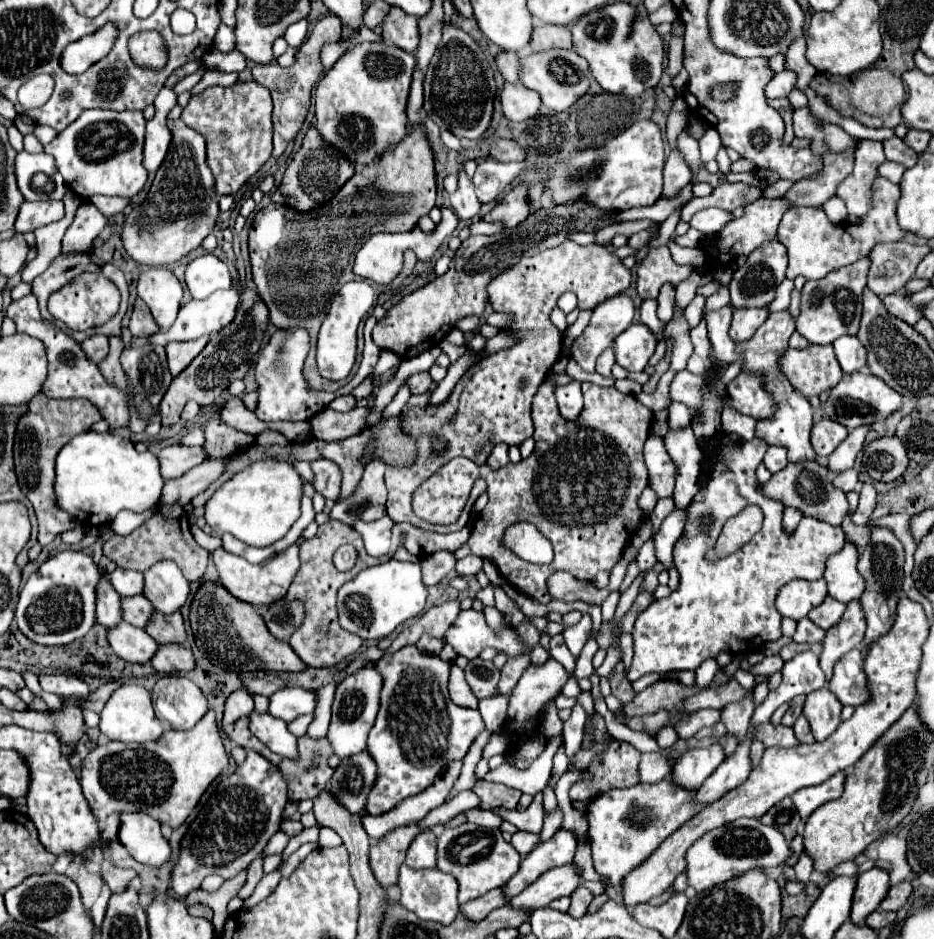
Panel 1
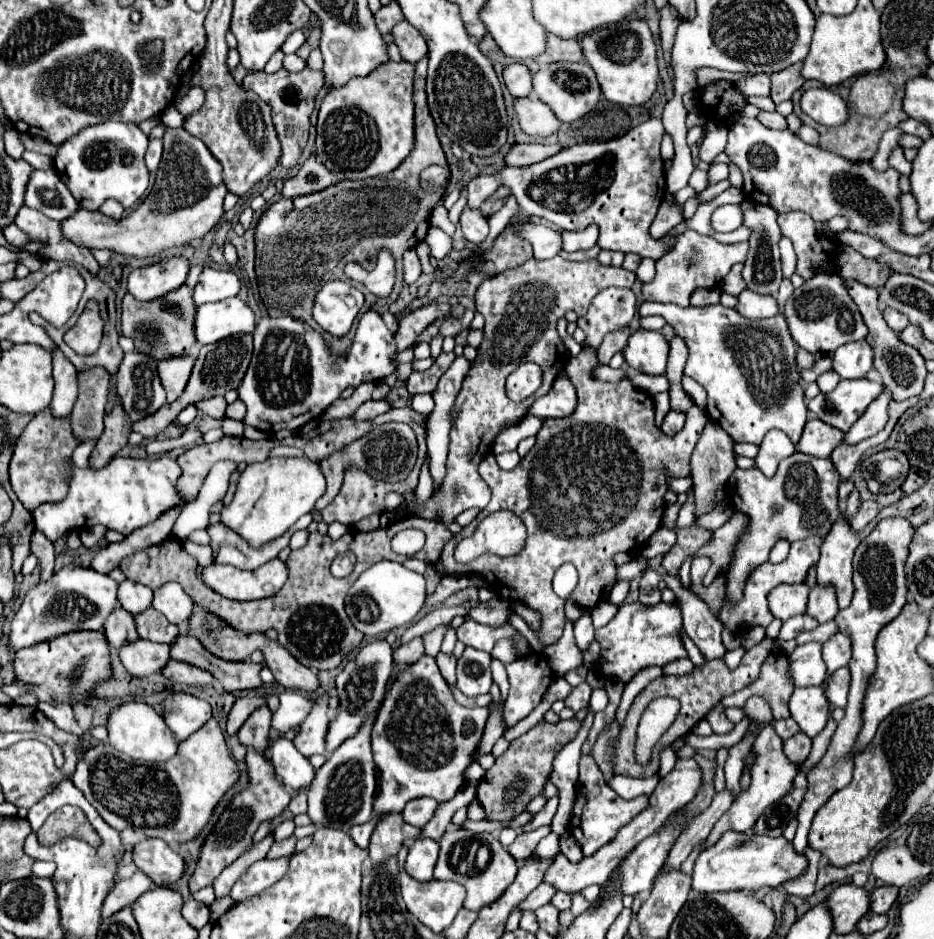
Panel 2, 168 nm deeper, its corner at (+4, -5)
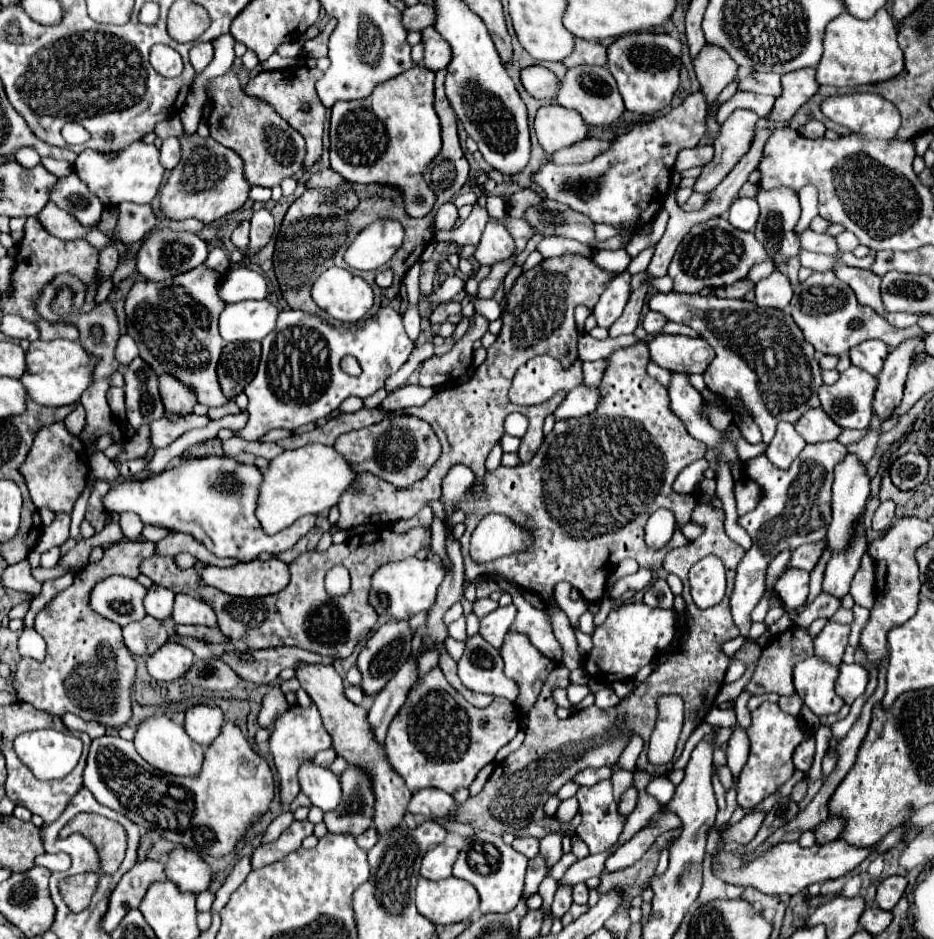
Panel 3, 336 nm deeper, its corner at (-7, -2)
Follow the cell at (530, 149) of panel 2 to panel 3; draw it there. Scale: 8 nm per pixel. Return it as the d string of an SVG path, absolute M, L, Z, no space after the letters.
M584 139L568 149L562 149L560 153L550 155L550 159L554 163L586 163L592 161L594 157L598 157L600 153L604 153L606 149L610 149L610 141L600 141L600 139Z

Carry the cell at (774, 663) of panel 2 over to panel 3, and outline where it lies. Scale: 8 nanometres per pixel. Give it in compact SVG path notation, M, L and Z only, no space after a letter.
M790 627L788 631L780 633L776 639L772 639L772 643L768 643L762 649L758 667L750 679L750 683L746 685L746 691L750 691L752 695L764 695L764 693L778 693L778 695L792 695L794 693L794 685L792 685L792 665L794 661L800 661L804 657L810 657L814 653L814 637L810 637L808 627Z

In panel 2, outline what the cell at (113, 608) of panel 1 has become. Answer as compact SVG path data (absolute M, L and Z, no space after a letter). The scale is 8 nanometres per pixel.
M115 608L107 616L103 632L105 632L109 644L115 646L115 648L119 648L119 646L123 646L127 642L133 642L137 638L133 616L129 612L125 612L123 608Z

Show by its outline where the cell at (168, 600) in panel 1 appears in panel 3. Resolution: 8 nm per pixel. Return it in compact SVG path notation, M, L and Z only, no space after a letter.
M176 595L174 605L174 623L184 625L204 625L204 627L216 627L216 613L214 609L190 595Z

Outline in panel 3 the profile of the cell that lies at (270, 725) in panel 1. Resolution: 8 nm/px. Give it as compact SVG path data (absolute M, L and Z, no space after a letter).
M304 763L300 767L300 789L322 813L334 811L342 799L340 779L330 769L316 763Z

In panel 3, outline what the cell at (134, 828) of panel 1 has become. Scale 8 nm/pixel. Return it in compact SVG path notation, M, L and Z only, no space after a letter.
M174 849L166 863L166 875L182 893L202 893L210 889L210 865L190 849Z

